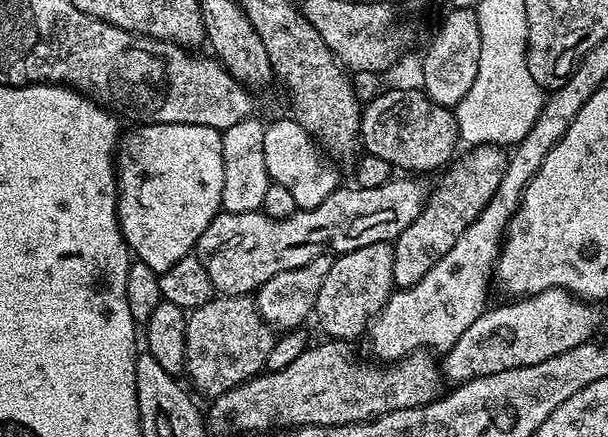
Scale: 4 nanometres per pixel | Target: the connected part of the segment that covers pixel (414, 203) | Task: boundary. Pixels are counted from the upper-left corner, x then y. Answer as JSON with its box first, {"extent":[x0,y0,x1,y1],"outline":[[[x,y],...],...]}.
{"extent":[194,176,426,295],"outline":[[[412,176],[393,177],[378,188],[337,188],[333,194],[326,196],[318,208],[297,210],[288,218],[271,218],[260,210],[250,212],[221,212],[202,232],[196,241],[194,254],[200,258],[203,268],[209,273],[213,288],[221,295],[251,295],[259,290],[266,280],[278,276],[278,272],[286,272],[290,268],[302,268],[302,264],[310,264],[318,256],[335,252],[342,255],[348,250],[357,250],[366,244],[379,242],[395,243],[400,233],[420,215],[426,201],[426,186],[415,182]]]}

